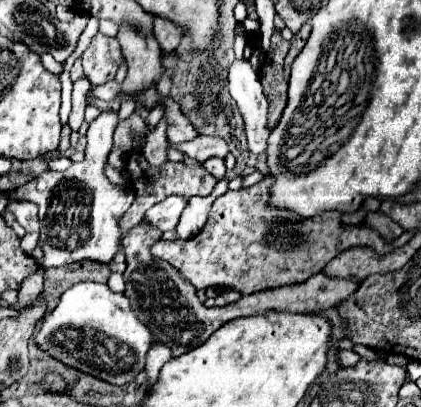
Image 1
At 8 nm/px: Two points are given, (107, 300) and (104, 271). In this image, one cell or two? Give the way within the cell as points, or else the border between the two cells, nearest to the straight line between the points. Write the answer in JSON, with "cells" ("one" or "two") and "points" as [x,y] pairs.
{"cells":"two","points":[[52,311],[58,305],[58,300],[63,291],[75,286],[78,282],[92,281],[107,284]]}

